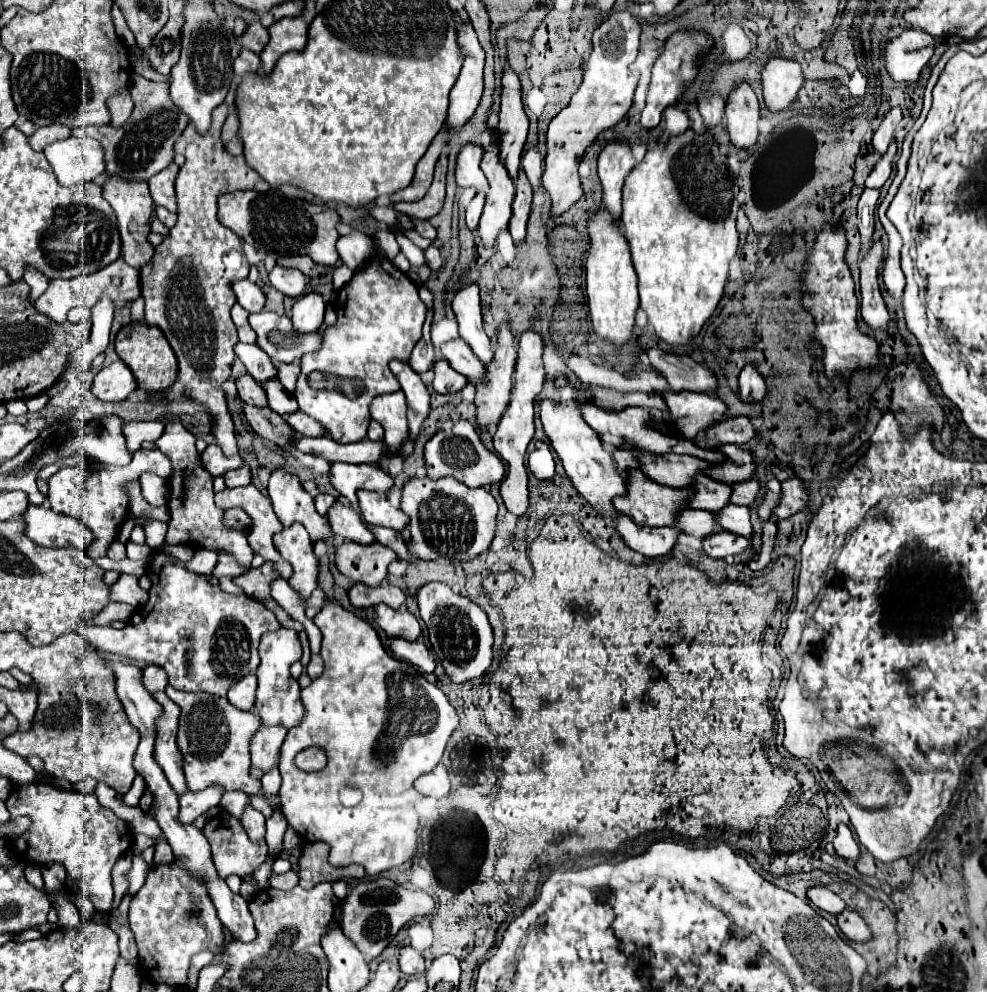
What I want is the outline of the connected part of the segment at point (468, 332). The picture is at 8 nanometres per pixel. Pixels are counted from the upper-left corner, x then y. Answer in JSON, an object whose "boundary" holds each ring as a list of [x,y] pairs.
{"boundary":[[[469,284],[469,286],[463,286],[459,292],[455,292],[451,308],[457,316],[461,338],[473,348],[473,352],[483,364],[489,364],[493,358],[493,348],[491,348],[489,336],[483,330],[481,306],[479,306],[479,286]]]}

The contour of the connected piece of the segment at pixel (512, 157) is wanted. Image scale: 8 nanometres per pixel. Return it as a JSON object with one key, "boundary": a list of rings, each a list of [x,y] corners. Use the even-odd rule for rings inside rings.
{"boundary":[[[509,62],[503,68],[501,78],[501,112],[499,112],[499,132],[501,132],[501,162],[509,170],[511,178],[517,180],[519,158],[527,138],[529,118],[523,110],[521,82],[511,70]]]}

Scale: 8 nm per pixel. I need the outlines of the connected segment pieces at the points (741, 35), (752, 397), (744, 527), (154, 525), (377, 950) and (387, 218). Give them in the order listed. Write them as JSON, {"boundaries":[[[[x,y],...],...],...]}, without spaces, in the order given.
{"boundaries":[[[[729,24],[729,28],[723,34],[723,40],[725,40],[723,56],[729,60],[741,60],[751,52],[751,42],[739,24]]],[[[745,366],[739,374],[739,392],[737,392],[741,402],[747,404],[757,404],[765,396],[765,380],[763,376],[755,370],[755,366]]],[[[725,506],[717,514],[717,520],[721,520],[721,530],[735,532],[739,536],[749,538],[751,536],[751,520],[749,520],[749,508],[747,506]]],[[[151,520],[145,528],[145,536],[147,536],[147,544],[151,544],[151,550],[161,550],[165,544],[165,532],[167,532],[167,524],[159,522],[159,520]]],[[[373,880],[373,882],[361,882],[353,886],[347,894],[347,900],[343,904],[343,920],[341,928],[343,934],[359,948],[359,952],[371,960],[379,956],[391,938],[413,918],[417,916],[427,916],[435,908],[433,896],[421,892],[421,890],[407,890],[401,884],[393,880]]],[[[375,206],[375,208],[371,210],[371,216],[373,216],[375,220],[379,220],[379,222],[389,224],[389,226],[395,224],[395,210],[389,208],[389,206]]]]}

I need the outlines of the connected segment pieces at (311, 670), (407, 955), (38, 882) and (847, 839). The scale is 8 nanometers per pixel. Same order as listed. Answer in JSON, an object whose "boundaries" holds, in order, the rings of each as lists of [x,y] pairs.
{"boundaries":[[[[313,654],[311,656],[310,662],[306,670],[311,679],[315,679],[322,674],[324,670],[324,663],[319,654]]],[[[403,946],[399,950],[399,966],[401,966],[401,972],[409,974],[409,976],[425,974],[425,960],[423,960],[423,956],[417,950],[413,950],[411,946]]],[[[27,866],[24,870],[24,875],[26,880],[37,889],[44,888],[42,874],[38,866]]],[[[847,824],[837,826],[837,836],[833,840],[833,846],[835,846],[837,856],[841,856],[845,860],[855,860],[859,856],[859,844]]]]}

